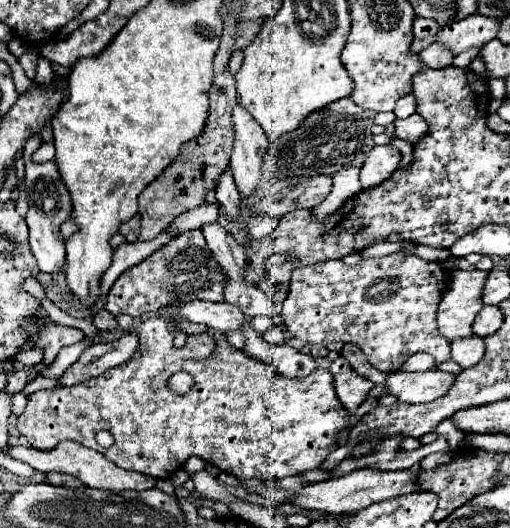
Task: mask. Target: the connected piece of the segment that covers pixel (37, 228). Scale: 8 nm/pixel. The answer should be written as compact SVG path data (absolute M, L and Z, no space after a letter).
M38 135L32 136L27 140L23 152L24 162L26 162L24 192L28 196L28 206L30 206L26 214L26 224L30 230L30 248L38 262L40 272L58 272L66 262L66 244L64 238L60 236L60 224L70 218L70 196L54 162L38 164L32 160L33 152L41 143L42 140Z

